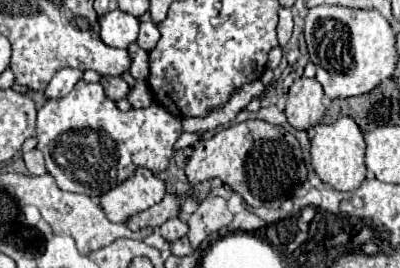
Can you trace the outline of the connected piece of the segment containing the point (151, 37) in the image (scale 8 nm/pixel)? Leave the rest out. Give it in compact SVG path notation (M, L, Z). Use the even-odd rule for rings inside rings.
M153 21L141 23L141 31L139 31L139 39L137 39L139 47L141 47L141 49L145 49L145 51L149 53L149 51L153 51L153 49L155 49L157 41L159 41L159 31L157 31L157 25L155 25Z

